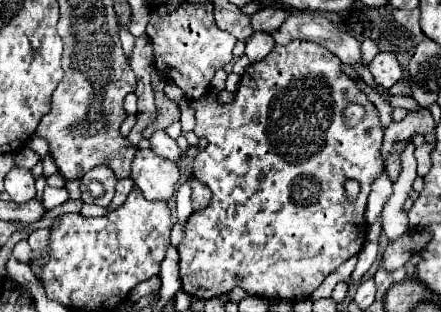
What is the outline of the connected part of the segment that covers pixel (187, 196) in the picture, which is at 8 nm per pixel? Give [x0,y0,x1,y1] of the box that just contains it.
[170,183,193,247]

